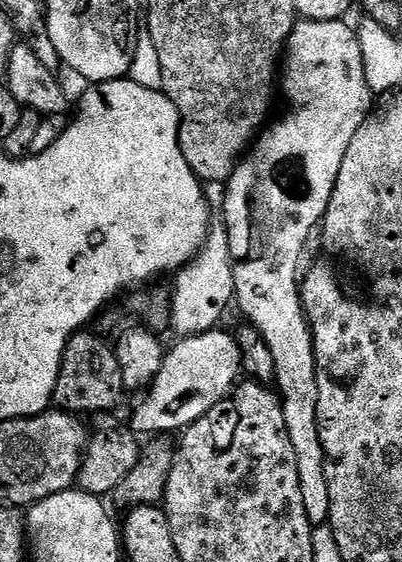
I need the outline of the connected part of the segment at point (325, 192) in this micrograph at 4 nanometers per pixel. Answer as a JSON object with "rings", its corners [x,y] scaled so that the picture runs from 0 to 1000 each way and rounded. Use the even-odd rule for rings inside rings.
{"rings":[[[749,34],[731,46],[711,80],[711,91],[701,101],[701,149],[706,142],[706,171],[716,176],[716,201],[679,224],[669,226],[624,258],[622,269],[590,292],[582,310],[562,324],[557,343],[557,367],[552,383],[557,400],[567,404],[567,422],[572,423],[572,452],[577,454],[577,479],[582,480],[582,509],[587,511],[585,539],[597,541],[607,553],[607,562],[619,578],[642,587],[642,594],[672,616],[672,630],[682,630],[682,658],[687,660],[684,696],[697,708],[697,721],[711,744],[711,772],[721,772],[721,786],[731,794],[731,815],[741,815],[741,858],[751,865],[751,900],[761,900],[766,925],[781,936],[806,936],[816,932],[821,915],[821,865],[811,865],[811,829],[806,827],[806,802],[801,786],[791,772],[791,680],[786,678],[786,632],[781,630],[781,609],[776,607],[776,582],[766,577],[766,559],[759,555],[746,536],[746,496],[751,475],[746,477],[746,454],[756,448],[756,440],[766,434],[766,425],[776,420],[776,411],[789,411],[791,400],[806,390],[806,375],[816,370],[816,361],[831,338],[831,324],[841,317],[841,302],[851,302],[851,281],[861,281],[861,260],[871,260],[871,246],[891,238],[891,224],[915,208],[915,201],[930,190],[930,167],[910,146],[910,125],[900,110],[900,82],[888,52],[876,50],[853,34],[843,36],[759,36]]]}

